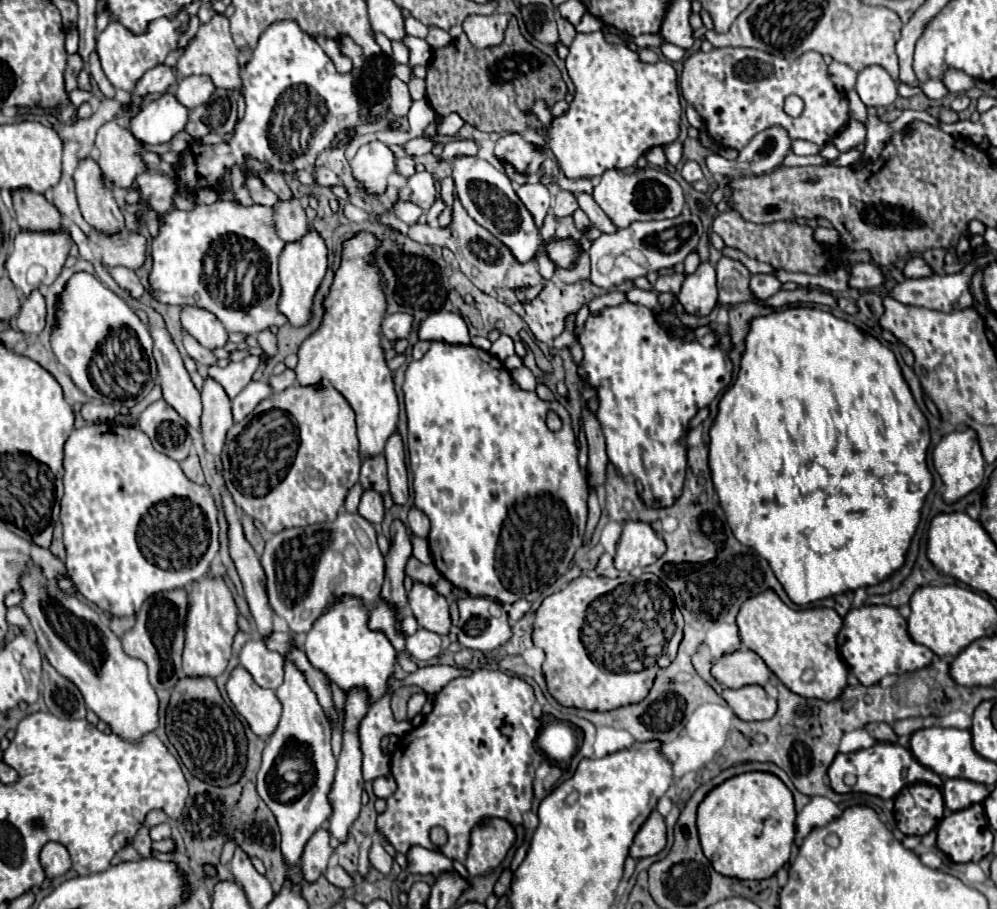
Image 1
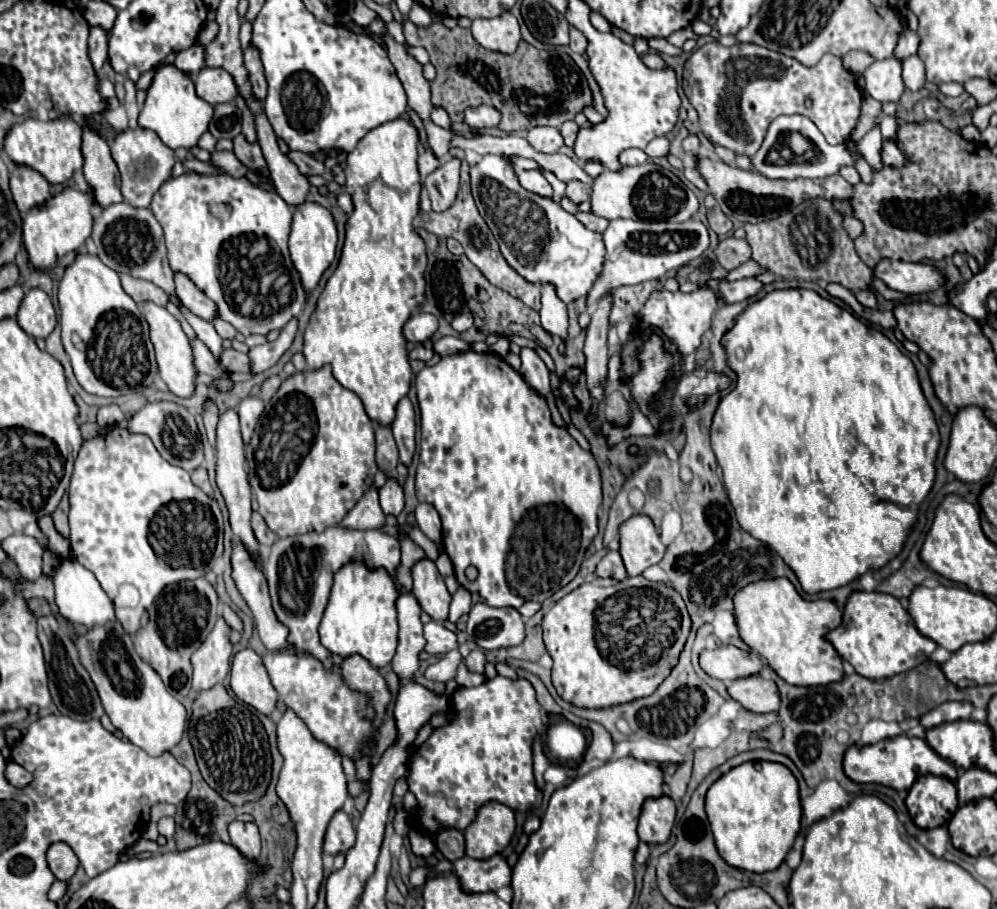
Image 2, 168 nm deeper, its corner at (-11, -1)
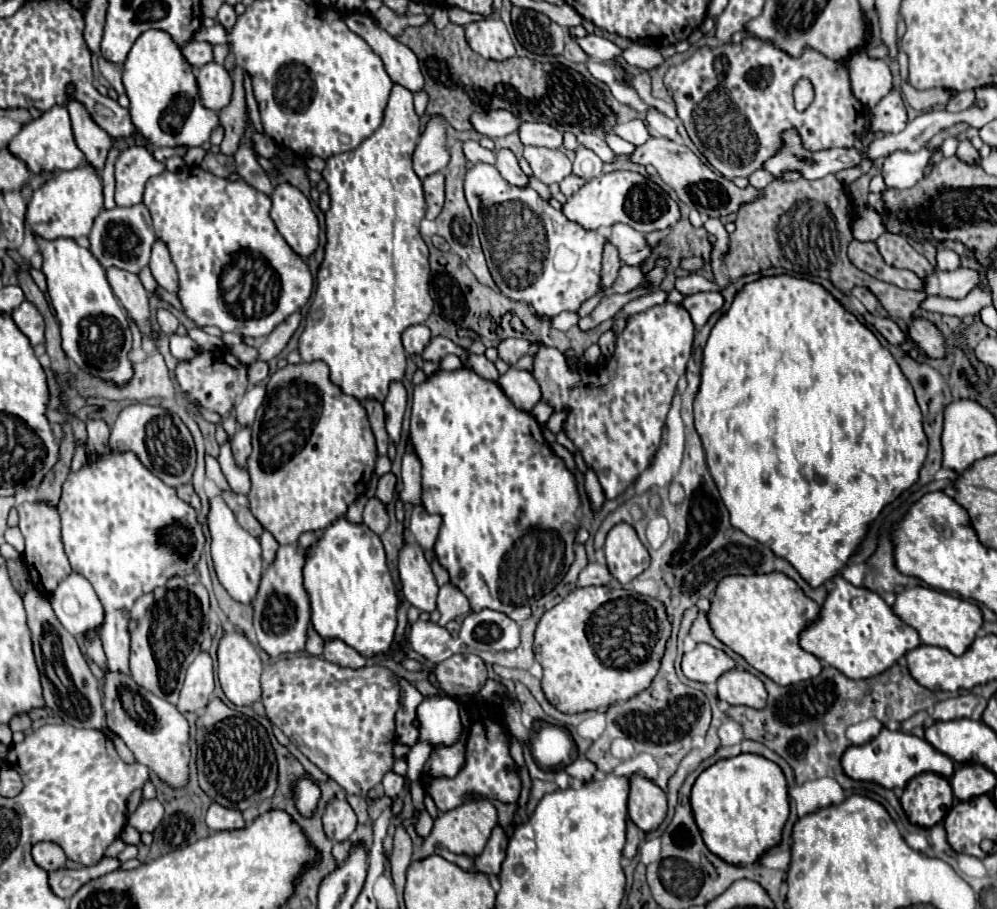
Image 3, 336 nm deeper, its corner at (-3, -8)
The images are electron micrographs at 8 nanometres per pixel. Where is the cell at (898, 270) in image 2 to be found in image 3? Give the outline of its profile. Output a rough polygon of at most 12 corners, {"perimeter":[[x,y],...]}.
{"perimeter":[[975,269],[935,271],[925,279],[929,295],[963,299],[979,287]]}

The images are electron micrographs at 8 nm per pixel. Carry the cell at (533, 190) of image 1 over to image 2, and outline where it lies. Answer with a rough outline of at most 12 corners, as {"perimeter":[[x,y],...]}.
{"perimeter":[[521,170],[525,190],[553,198],[553,188],[537,170]]}

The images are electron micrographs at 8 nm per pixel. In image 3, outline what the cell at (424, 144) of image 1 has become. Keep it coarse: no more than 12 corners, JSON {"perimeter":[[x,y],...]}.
{"perimeter":[[525,147],[533,175],[547,185],[571,173],[559,149]]}

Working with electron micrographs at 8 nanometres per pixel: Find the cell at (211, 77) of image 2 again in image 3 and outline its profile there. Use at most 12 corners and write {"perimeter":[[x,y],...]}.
{"perimeter":[[223,65],[197,67],[201,101],[221,111],[231,101],[233,81]]}

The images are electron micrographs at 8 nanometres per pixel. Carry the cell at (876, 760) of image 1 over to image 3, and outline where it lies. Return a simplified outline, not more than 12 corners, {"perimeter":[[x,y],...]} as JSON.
{"perimeter":[[887,727],[841,759],[851,779],[903,789],[927,771],[951,777],[953,759]]}

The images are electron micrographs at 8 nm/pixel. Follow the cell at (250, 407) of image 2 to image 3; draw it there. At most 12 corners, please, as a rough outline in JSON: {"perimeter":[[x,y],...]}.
{"perimeter":[[241,427],[231,441],[235,463],[245,467],[251,455],[251,431]]}

